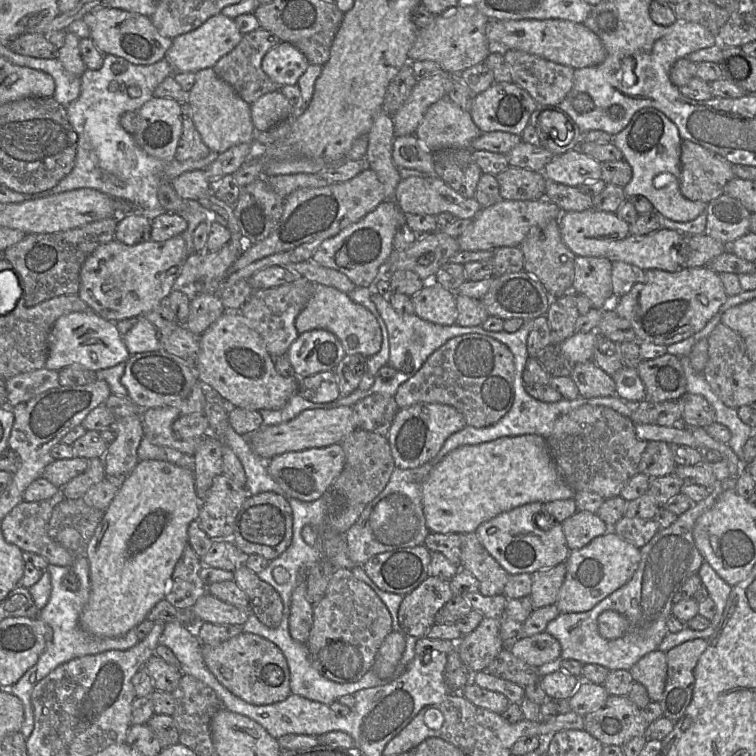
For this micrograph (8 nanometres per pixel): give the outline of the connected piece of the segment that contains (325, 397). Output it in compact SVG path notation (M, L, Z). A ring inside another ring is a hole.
M335 371L300 379L299 394L314 403L335 402L340 397Z

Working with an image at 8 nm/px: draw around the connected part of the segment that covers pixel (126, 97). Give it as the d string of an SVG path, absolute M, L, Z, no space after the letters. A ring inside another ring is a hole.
M113 54L104 55L100 69L86 69L80 77L79 97L66 107L69 122L78 135L73 169L53 188L34 194L55 195L80 188L91 188L112 198L126 200L148 215L162 212L157 195L162 179L172 181L184 172L205 169L218 157L216 152L210 151L208 156L199 160L164 161L143 151L133 135L121 126L120 116L126 111L138 111L153 97L157 85L173 73L165 57L150 65L140 65ZM132 85L140 88L139 96L130 96L128 90Z

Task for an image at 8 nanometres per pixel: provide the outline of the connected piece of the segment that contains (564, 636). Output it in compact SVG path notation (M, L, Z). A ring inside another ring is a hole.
M736 477L717 482L710 488L708 497L693 504L685 513L665 529L660 529L652 539L640 548L641 560L631 579L622 587L604 598L592 609L578 613L560 613L551 620L545 632L556 638L561 645L560 659L574 659L584 664L599 664L609 671L630 670L645 654L660 650L668 652L675 646L697 638L709 640L719 626L726 602L732 591L716 571L704 561L693 538L696 520L715 503L719 494L727 489L735 489ZM698 574L702 584L707 588L708 595L716 604L716 615L707 629L698 631L687 626L680 632L671 633L667 630L667 620L672 615L673 599L682 589L687 580ZM607 610L624 615L629 627L619 638L608 640L598 631L598 616Z

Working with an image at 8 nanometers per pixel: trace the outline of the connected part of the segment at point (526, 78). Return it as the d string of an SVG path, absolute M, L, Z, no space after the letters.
M506 50L503 53L511 70L512 82L527 91L538 106L557 106L568 96L574 79L575 69L572 67L519 50Z

